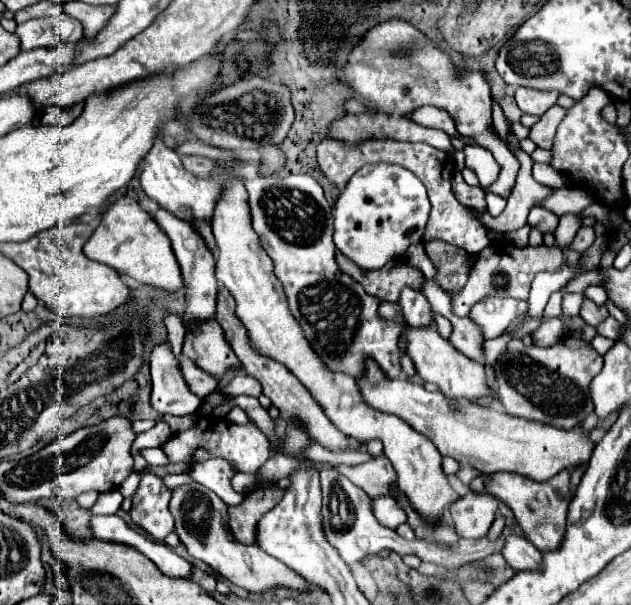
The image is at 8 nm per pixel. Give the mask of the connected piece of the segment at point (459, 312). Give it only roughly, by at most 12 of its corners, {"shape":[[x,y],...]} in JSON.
{"shape":[[492,242],[478,254],[452,312],[488,296],[528,298],[538,272],[564,264],[558,246]]}

